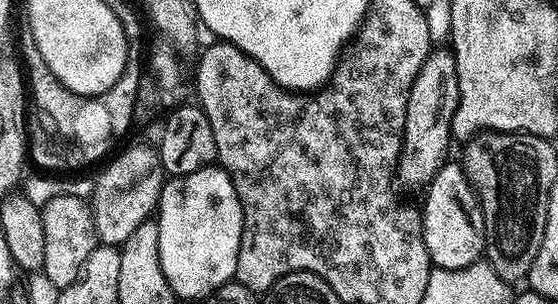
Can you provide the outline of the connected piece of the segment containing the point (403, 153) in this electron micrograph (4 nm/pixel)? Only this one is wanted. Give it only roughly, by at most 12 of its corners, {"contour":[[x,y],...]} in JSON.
{"contour":[[431,51],[408,94],[397,187],[447,163],[460,99],[454,53]]}

